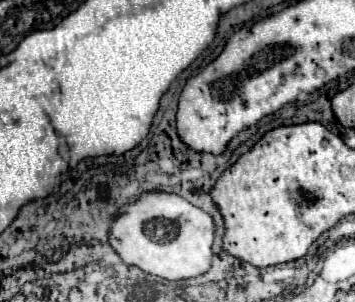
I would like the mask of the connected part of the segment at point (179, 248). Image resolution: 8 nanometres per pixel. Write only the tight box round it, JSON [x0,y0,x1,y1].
[109,192,213,280]

